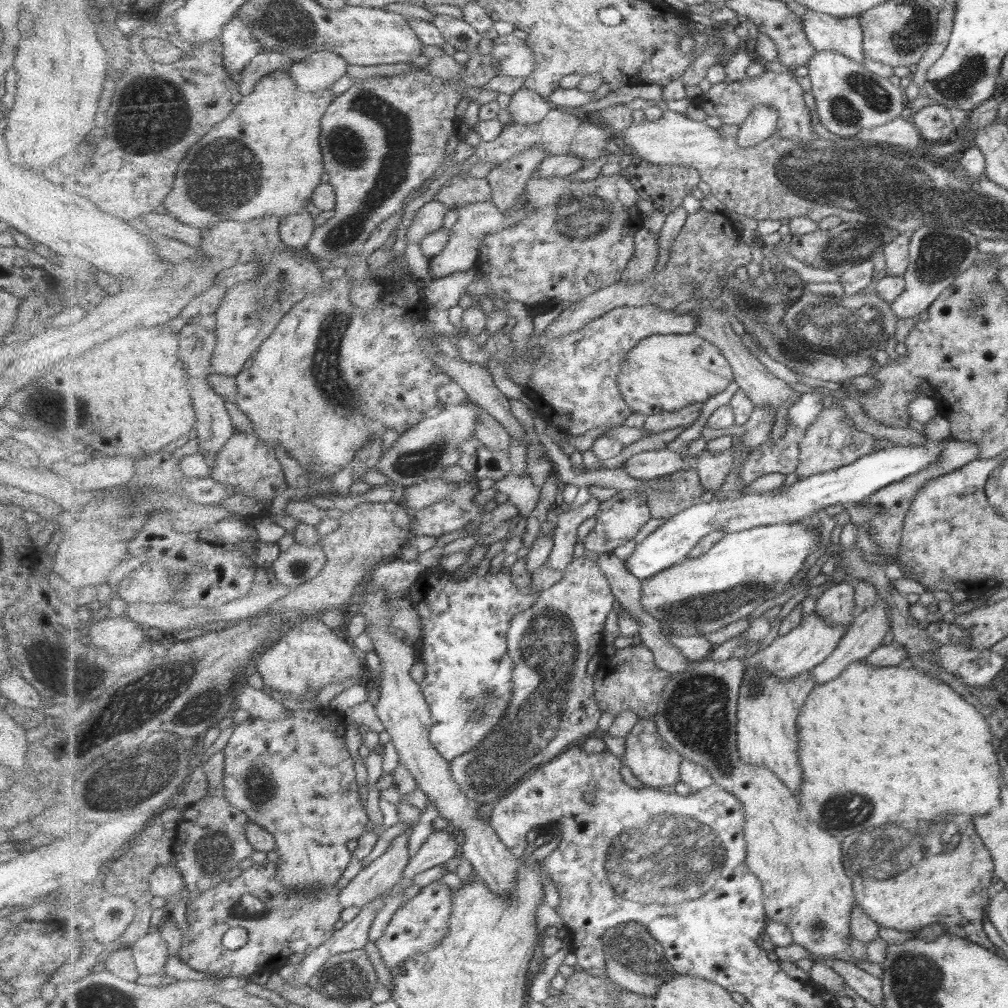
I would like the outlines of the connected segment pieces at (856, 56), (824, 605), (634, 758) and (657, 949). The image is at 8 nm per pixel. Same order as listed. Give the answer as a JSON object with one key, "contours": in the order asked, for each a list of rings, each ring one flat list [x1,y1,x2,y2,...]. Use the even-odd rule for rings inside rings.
{"contours":[[[808,9,802,18,805,34,817,51,834,50,855,62,863,60,863,28,858,16,836,17]],[[842,581,828,586,818,596,815,610,825,620,834,625,841,625,847,632,860,611,856,605,856,589]],[[638,719,625,740,624,764,645,786,659,789,661,786,674,786,681,778,681,761,684,759,663,737,657,724,651,720]],[[627,922,610,928,601,937,604,942,608,976,627,990,656,998,661,985,678,975,674,966,668,961,664,947,640,922]]]}

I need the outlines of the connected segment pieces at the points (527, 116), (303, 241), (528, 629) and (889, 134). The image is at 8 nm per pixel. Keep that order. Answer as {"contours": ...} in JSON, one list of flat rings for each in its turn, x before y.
{"contours":[[[521,86,511,96,506,110,515,122,525,129,532,128,536,123,541,122,553,106,549,100,537,94,535,90]],[[309,212,293,214,280,222,280,235,283,243,291,248,305,248,309,245,316,226,313,216]],[[586,554,564,568,561,579,541,591,532,608,516,614,507,633,509,657,515,663,511,708,485,742,451,761,453,778,475,804,497,802,507,786,511,788,521,780,521,774,529,774,535,766,548,763,572,745,579,745,590,736,599,734,602,710,596,700,595,680,587,674,587,664,595,654,602,654,605,620,613,610,615,600,616,595,600,563,589,560]],[[895,117,884,125,863,129,857,133,858,140,867,144,890,144,902,150,914,152,913,150,923,138,918,130,906,117]]]}

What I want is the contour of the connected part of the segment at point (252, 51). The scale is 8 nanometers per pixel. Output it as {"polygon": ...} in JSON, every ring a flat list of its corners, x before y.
{"polygon":[[239,13,224,26,220,39,224,44,224,66,231,76,241,74,263,48,252,35,251,23]]}

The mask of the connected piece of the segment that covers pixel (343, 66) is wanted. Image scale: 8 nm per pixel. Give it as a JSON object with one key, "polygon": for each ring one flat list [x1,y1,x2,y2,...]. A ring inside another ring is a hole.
{"polygon":[[324,50,313,53,306,59,294,62,289,72,299,90,319,92,319,90,330,89,341,76,347,75,348,65,348,62,340,54,330,50]]}

